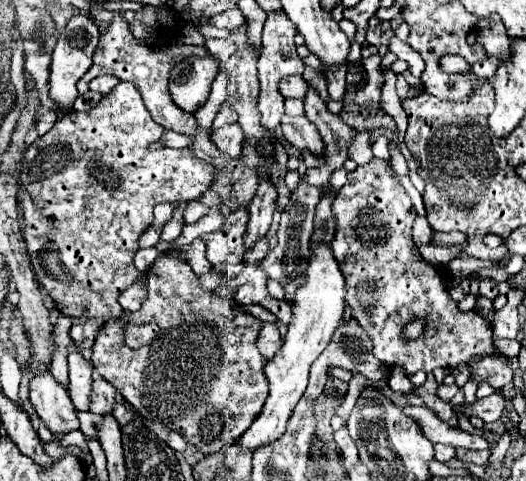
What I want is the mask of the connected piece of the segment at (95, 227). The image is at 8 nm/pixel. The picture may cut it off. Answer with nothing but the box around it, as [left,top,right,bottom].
[21,83,217,323]

